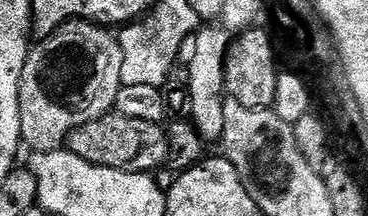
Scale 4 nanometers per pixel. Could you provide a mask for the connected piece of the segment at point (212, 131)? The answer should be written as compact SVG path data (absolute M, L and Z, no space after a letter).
M201 26L185 41L183 45L183 60L185 56L185 72L189 75L187 87L191 94L191 123L206 142L224 141L225 139L225 52L229 49L231 36L226 29L220 26Z

